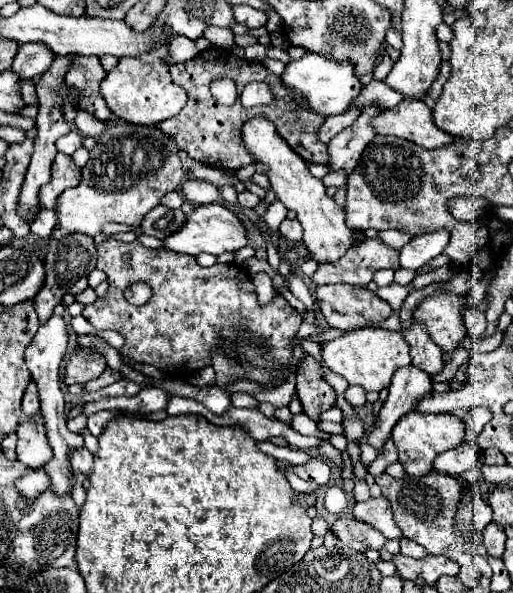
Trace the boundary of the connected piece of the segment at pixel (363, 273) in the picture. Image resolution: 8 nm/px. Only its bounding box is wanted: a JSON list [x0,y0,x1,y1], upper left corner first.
[313,238,399,286]

